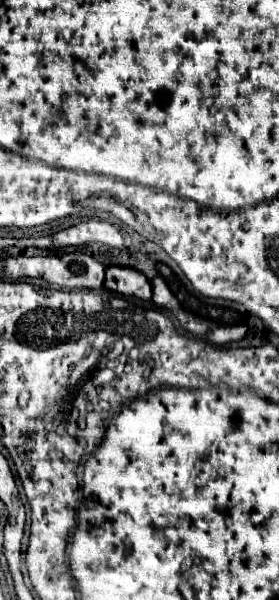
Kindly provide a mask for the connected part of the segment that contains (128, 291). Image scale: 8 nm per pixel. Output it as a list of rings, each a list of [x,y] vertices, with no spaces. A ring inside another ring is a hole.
[[[110,266],[106,270],[104,286],[110,292],[116,292],[116,294],[122,294],[122,296],[136,296],[140,300],[150,300],[152,298],[150,280],[142,272],[138,272],[134,268]]]

